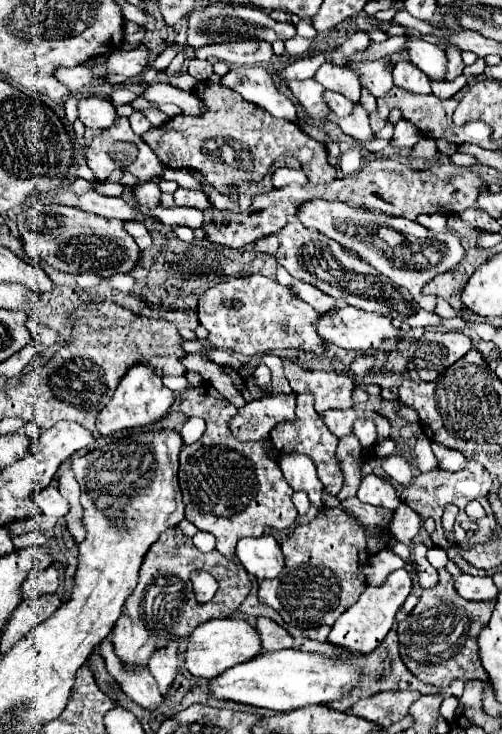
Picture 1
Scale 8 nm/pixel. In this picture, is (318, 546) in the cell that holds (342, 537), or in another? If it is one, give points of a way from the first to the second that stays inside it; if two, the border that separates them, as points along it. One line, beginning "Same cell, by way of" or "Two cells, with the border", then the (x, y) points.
Same cell, by way of (329, 539)

